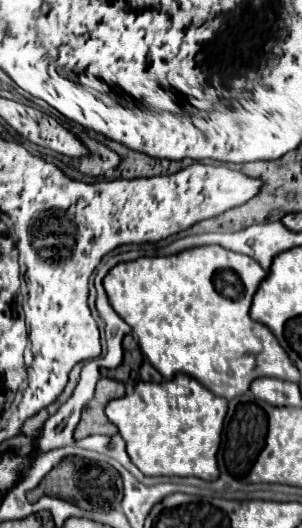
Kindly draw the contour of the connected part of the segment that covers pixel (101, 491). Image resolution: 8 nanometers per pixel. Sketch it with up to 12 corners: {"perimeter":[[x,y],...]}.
{"perimeter":[[64,458],[28,500],[58,496],[82,510],[120,508],[106,462]]}

